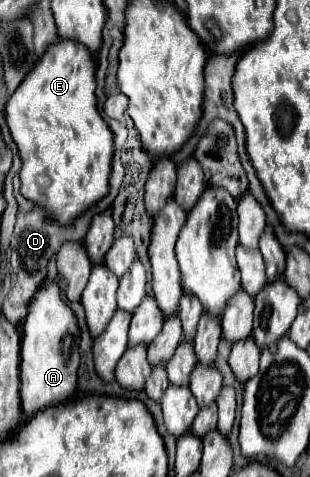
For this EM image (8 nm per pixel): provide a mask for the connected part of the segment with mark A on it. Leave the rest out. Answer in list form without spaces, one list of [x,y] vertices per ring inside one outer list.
[[[45,283],[31,301],[31,309],[23,321],[21,339],[21,401],[23,413],[31,419],[45,407],[67,401],[77,389],[79,367],[79,327],[73,311],[65,305],[61,289]]]

